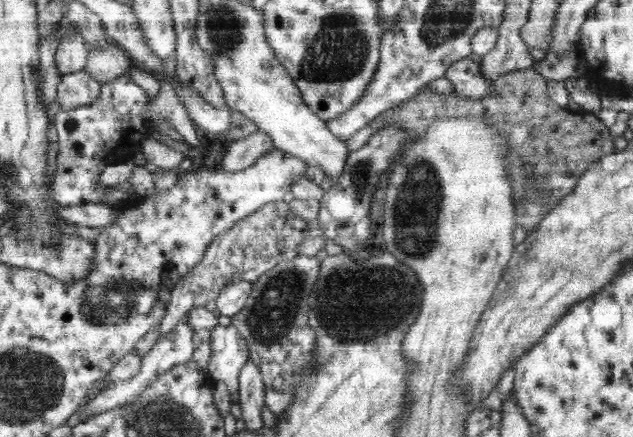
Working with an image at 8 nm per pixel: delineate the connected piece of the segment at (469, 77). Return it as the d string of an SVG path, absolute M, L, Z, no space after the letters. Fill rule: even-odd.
M469 56L455 61L445 71L446 79L454 86L454 94L462 99L479 102L491 91L491 81L481 74L480 66Z

